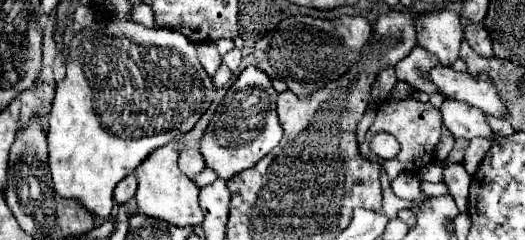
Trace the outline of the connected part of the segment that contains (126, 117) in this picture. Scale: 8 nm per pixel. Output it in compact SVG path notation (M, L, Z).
M110 19L100 27L84 27L70 41L66 77L56 83L48 127L48 163L54 189L66 199L80 201L90 213L108 219L114 207L114 187L146 157L172 139L188 133L214 99L212 77L198 61L196 45L168 29L148 29L128 19Z

